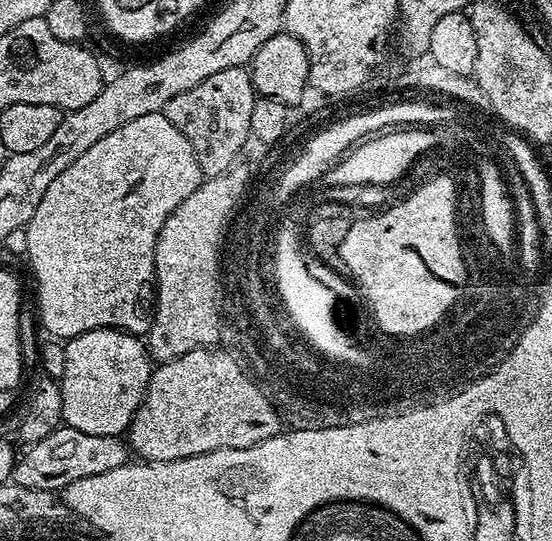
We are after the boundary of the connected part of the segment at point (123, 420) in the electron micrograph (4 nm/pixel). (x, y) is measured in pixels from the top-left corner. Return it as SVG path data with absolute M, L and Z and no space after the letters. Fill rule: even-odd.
M95 329L67 338L65 345L68 346L64 349L64 361L58 378L62 391L63 424L70 429L86 431L86 435L120 437L127 434L128 425L142 403L154 368L145 342L139 336L124 333L120 329Z

